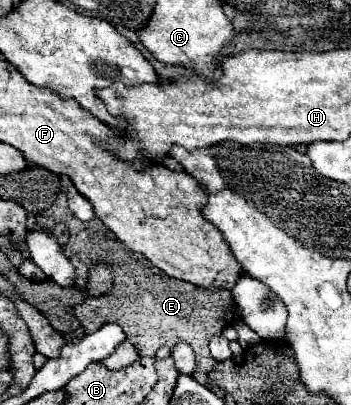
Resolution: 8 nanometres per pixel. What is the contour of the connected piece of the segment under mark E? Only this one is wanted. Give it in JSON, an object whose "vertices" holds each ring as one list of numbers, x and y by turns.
{"vertices":[[59,194,54,202,55,208,36,215,36,223,42,229,52,229,58,221,66,223,70,231,70,241,62,247,66,257,76,267,76,287,84,291,88,277,92,273,110,273,112,277,112,289,106,293,106,297,92,297,88,295,82,303,74,307,74,315,84,327,84,335,90,335,98,331,106,323,116,323,124,329,128,341,136,347,140,345,140,355,156,355,158,347,174,347,176,343,184,341,188,343,196,353,196,365,198,371,194,371,194,379,202,385,208,383,208,373,216,369,216,361,210,357,208,343,210,337,220,335,226,325,232,323,232,295,224,289,202,289,196,285,190,285,186,281,172,279,164,275,160,269,150,265,140,253,130,251,124,243,120,243,114,233,106,229,106,225,94,217,92,221,80,221,72,215,67,206,67,195]]}

